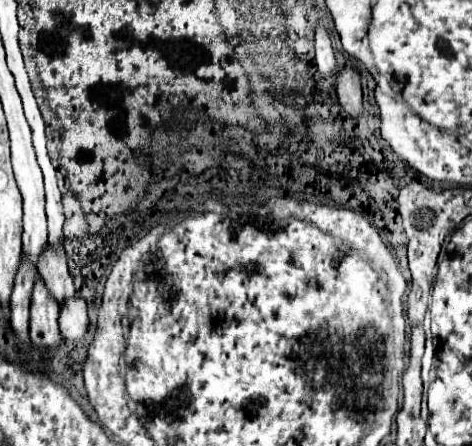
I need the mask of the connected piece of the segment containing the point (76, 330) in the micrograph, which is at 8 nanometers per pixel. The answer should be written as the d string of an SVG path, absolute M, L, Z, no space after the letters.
M76 295L74 299L66 301L66 309L60 313L60 331L62 337L66 341L72 343L80 343L82 339L86 339L88 333L88 311L86 311L86 303L80 295Z

